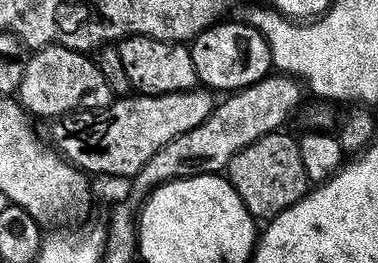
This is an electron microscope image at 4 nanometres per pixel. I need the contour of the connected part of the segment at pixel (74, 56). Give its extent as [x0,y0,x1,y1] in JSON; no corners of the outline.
[18,45,114,119]

